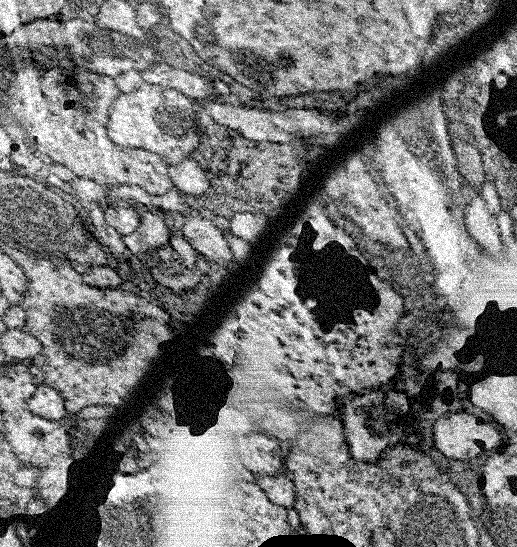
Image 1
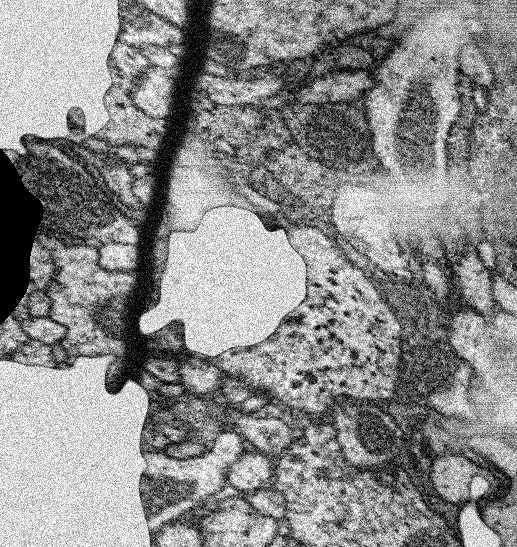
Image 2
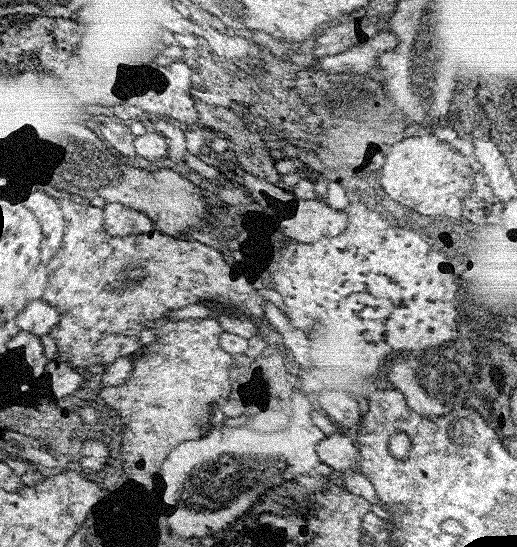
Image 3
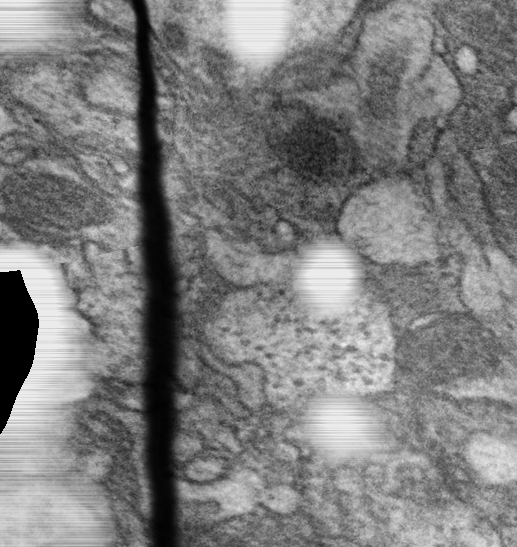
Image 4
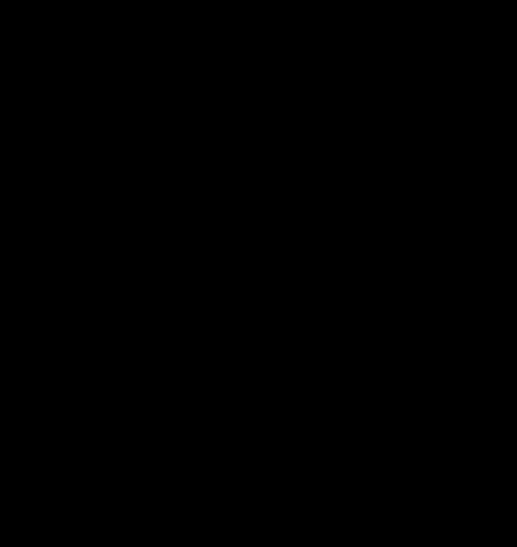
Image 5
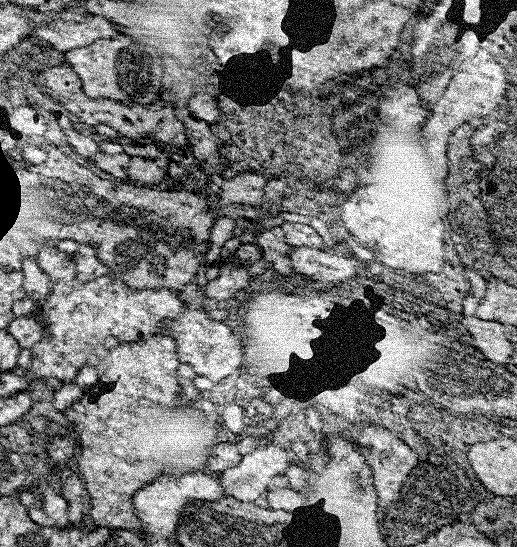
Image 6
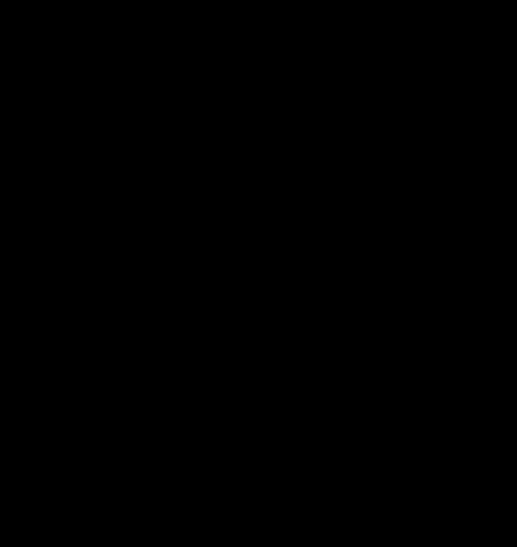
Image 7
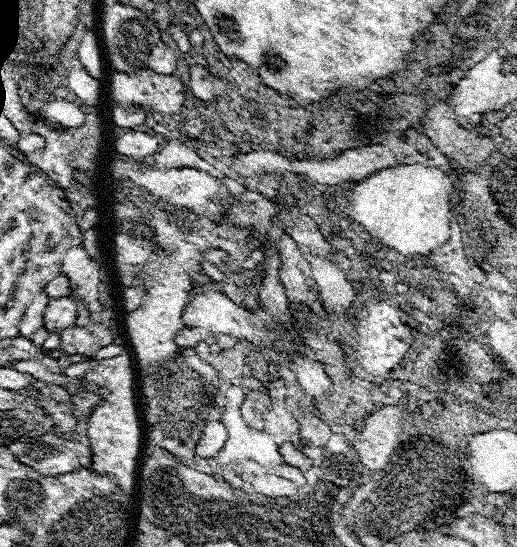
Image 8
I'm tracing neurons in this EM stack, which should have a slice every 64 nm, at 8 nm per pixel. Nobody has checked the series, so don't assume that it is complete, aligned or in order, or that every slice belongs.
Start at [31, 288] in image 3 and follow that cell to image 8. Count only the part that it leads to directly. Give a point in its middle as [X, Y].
[58, 289]

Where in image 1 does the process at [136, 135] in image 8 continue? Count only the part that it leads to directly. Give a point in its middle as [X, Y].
[124, 221]

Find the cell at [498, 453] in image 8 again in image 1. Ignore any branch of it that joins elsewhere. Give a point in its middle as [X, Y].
[462, 438]

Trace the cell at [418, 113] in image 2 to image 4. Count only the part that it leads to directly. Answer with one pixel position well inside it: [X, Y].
[397, 44]

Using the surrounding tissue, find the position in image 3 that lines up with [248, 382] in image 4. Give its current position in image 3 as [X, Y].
[316, 333]

